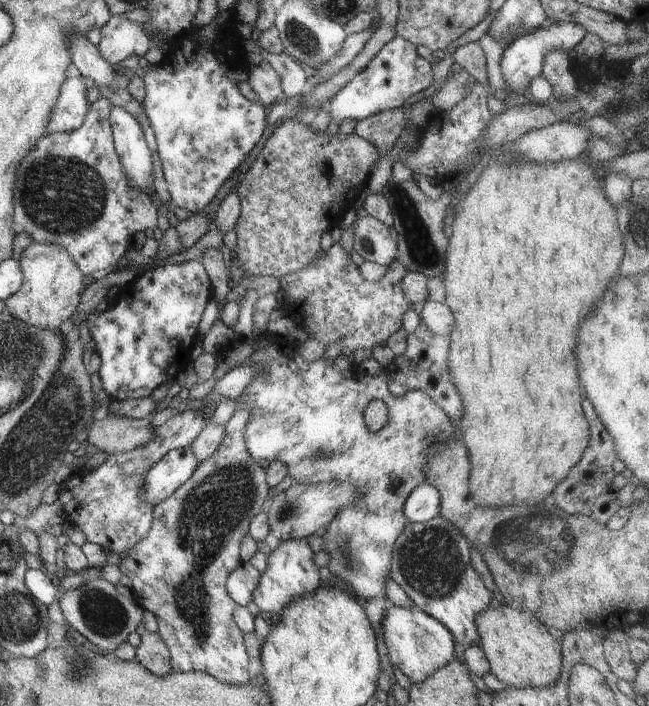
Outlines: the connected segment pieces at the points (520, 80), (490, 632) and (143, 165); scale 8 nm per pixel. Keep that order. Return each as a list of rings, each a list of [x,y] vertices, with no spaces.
[[[549,21],[538,29],[534,29],[528,35],[516,39],[506,50],[499,64],[502,67],[507,86],[506,91],[510,94],[524,95],[528,91],[532,80],[542,76],[543,63],[547,55],[553,51],[572,51],[585,37],[587,31],[580,25],[565,21]]]
[[[502,604],[476,618],[480,643],[491,674],[507,687],[542,689],[557,684],[563,670],[562,647],[534,612]]]
[[[113,105],[109,122],[116,152],[131,180],[131,187],[146,191],[153,184],[153,157],[139,120],[124,108]]]

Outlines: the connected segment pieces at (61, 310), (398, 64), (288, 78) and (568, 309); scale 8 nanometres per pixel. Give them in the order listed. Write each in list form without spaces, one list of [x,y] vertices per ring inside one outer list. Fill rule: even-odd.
[[[31,243],[21,255],[19,266],[23,284],[6,302],[12,317],[38,329],[57,331],[74,315],[83,293],[84,275],[75,266],[68,252],[57,245]]]
[[[396,36],[374,59],[357,73],[328,103],[331,122],[342,125],[345,120],[361,122],[380,112],[401,108],[408,98],[422,92],[433,82],[432,64],[416,51],[417,46]]]
[[[285,52],[281,54],[265,54],[264,61],[268,62],[279,75],[282,97],[294,98],[305,92],[310,84],[302,66]]]
[[[492,156],[469,192],[461,194],[454,202],[457,216],[453,223],[452,238],[449,238],[447,270],[442,277],[446,290],[445,304],[448,304],[456,318],[454,331],[449,335],[448,367],[450,381],[461,397],[463,412],[457,422],[457,434],[461,441],[466,442],[467,452],[470,452],[469,498],[476,502],[478,510],[486,509],[489,512],[491,508],[524,503],[538,506],[540,502],[545,502],[551,498],[556,484],[564,480],[568,470],[580,462],[588,446],[591,432],[589,422],[586,422],[586,416],[582,412],[582,386],[574,350],[578,342],[578,326],[588,314],[596,310],[596,304],[602,300],[604,290],[614,280],[616,272],[619,272],[625,252],[623,232],[617,221],[617,208],[606,198],[604,185],[604,180],[597,178],[585,156],[556,163],[521,161],[514,165],[500,162],[497,156]]]

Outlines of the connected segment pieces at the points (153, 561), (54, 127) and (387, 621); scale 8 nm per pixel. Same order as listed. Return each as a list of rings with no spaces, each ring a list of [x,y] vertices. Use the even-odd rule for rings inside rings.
[[[246,405],[237,408],[234,416],[230,418],[230,421],[225,425],[225,438],[220,447],[209,458],[206,458],[200,463],[195,472],[191,475],[191,479],[185,481],[180,488],[174,493],[171,493],[166,499],[163,499],[153,509],[154,521],[152,527],[145,538],[142,538],[137,544],[134,544],[127,552],[126,558],[119,564],[120,571],[125,574],[132,581],[132,592],[134,601],[143,610],[149,611],[156,616],[159,623],[159,634],[164,640],[164,643],[168,646],[171,655],[171,666],[173,671],[190,673],[190,672],[204,672],[210,677],[216,678],[219,682],[241,686],[249,684],[250,676],[248,674],[248,654],[245,648],[244,636],[245,633],[238,628],[238,624],[234,623],[234,612],[237,605],[232,598],[228,595],[226,584],[228,576],[239,568],[242,564],[240,558],[240,542],[249,534],[249,525],[252,518],[257,516],[262,510],[265,510],[264,504],[267,502],[267,495],[269,494],[269,487],[265,480],[265,470],[257,465],[257,460],[252,458],[247,450],[245,433],[248,427],[248,422],[251,418],[251,411]]]
[[[82,76],[70,77],[61,85],[60,95],[50,110],[45,126],[46,134],[64,133],[82,126],[89,110],[86,99],[89,87],[88,80],[84,80]]]
[[[392,606],[385,611],[381,623],[391,663],[408,676],[411,683],[425,680],[430,674],[456,659],[453,635],[440,622],[422,613],[416,606],[410,609]]]

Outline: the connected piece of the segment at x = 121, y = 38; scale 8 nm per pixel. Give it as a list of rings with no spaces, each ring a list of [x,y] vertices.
[[[123,14],[112,15],[110,21],[102,26],[102,38],[97,45],[101,58],[115,67],[130,63],[135,56],[145,56],[151,47],[151,39],[144,33],[141,24],[124,18]]]

